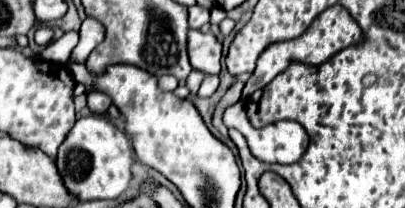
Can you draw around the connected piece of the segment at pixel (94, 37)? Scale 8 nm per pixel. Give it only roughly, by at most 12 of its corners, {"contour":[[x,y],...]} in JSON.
{"contour":[[84,19],[70,59],[84,63],[104,39],[96,19]]}

